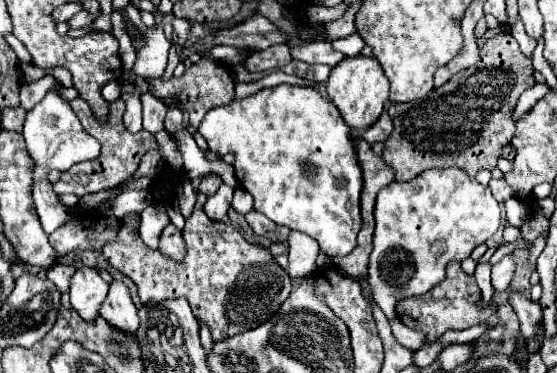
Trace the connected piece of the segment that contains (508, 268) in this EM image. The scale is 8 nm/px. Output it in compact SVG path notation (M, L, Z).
M503 256L495 266L493 266L493 274L491 274L491 284L495 290L505 290L515 274L515 260L513 256Z

